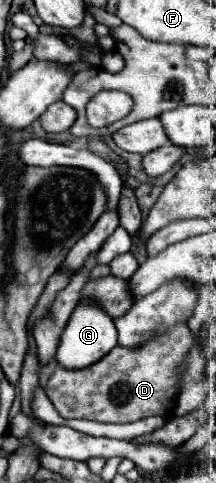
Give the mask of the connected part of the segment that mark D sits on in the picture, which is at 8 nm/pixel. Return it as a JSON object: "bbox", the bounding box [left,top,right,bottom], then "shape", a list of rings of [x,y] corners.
{"bbox":[46,322,196,422],"shape":[[[178,322],[172,330],[166,330],[164,334],[158,334],[152,338],[148,346],[140,346],[140,350],[124,350],[124,346],[116,346],[112,352],[108,352],[102,360],[96,364],[82,368],[82,370],[66,370],[56,368],[54,374],[48,378],[46,384],[46,396],[58,410],[58,414],[66,420],[72,418],[86,418],[96,422],[136,422],[140,418],[148,416],[168,416],[172,408],[176,406],[176,394],[180,392],[180,378],[186,372],[186,356],[196,346],[196,340],[188,328],[186,322]]]}

